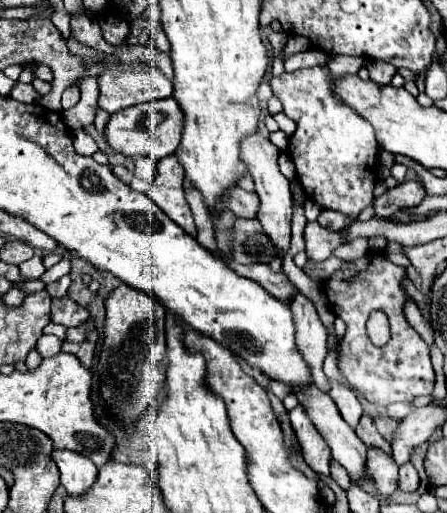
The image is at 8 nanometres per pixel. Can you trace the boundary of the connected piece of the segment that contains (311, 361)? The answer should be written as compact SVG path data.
M301 293L291 303L293 323L295 323L295 341L297 349L301 351L305 363L311 369L311 379L321 391L329 391L331 383L323 373L323 359L327 355L327 331L319 321L319 315L309 299Z

